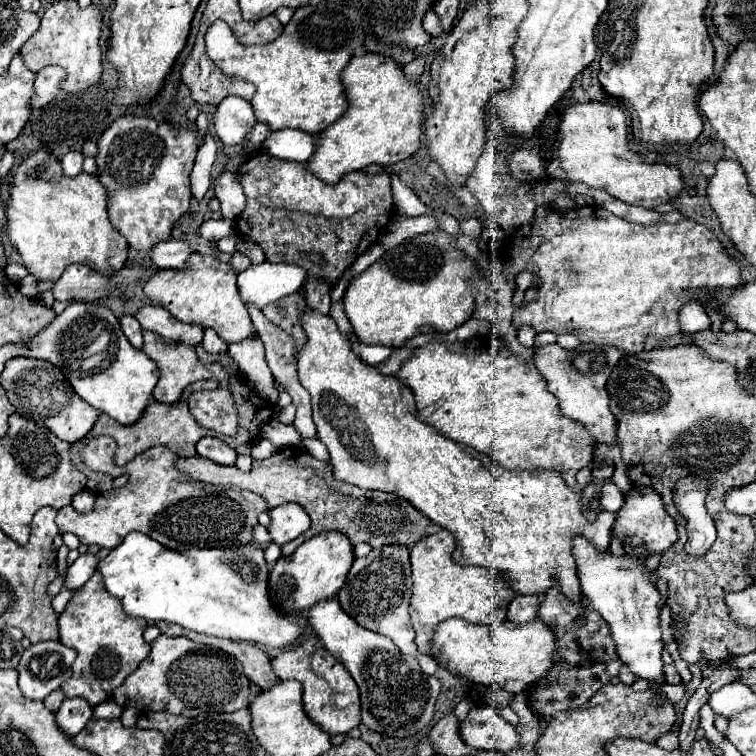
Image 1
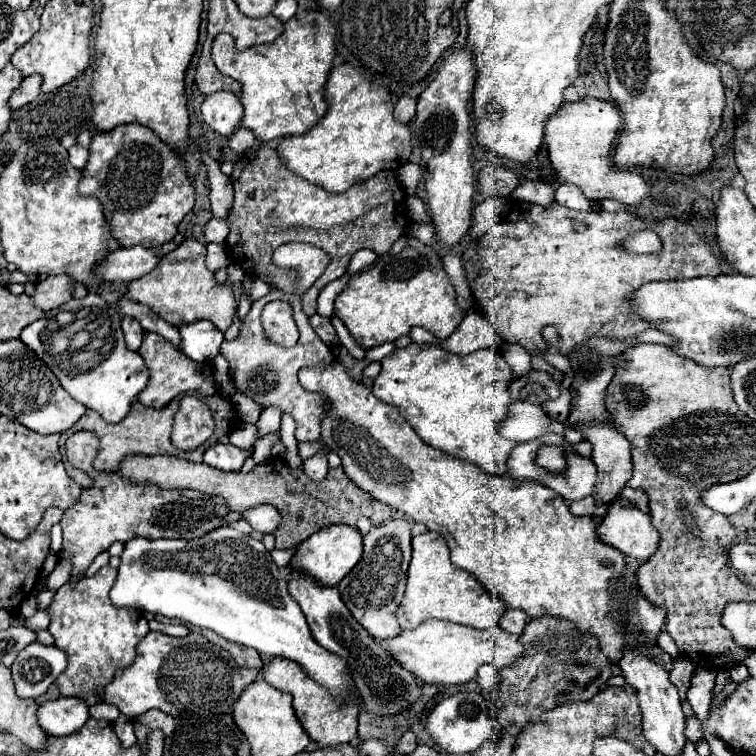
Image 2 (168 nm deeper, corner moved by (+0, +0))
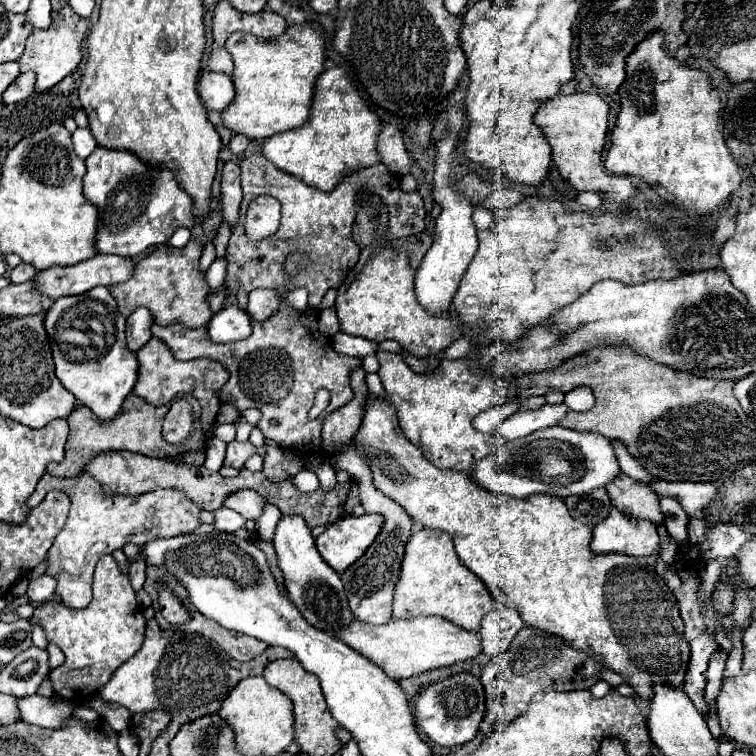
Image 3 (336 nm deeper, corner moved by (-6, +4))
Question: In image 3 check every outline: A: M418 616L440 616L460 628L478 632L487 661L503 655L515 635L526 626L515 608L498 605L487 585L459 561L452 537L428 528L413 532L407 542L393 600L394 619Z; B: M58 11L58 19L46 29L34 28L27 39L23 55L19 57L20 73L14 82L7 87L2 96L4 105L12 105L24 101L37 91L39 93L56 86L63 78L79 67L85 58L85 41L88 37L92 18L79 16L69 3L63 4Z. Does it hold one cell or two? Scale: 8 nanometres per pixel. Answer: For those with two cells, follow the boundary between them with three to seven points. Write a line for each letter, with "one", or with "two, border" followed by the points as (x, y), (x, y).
A: two, border (498, 606), (482, 619), (478, 631)
B: two, border (20, 73), (32, 71), (35, 74), (34, 90)

